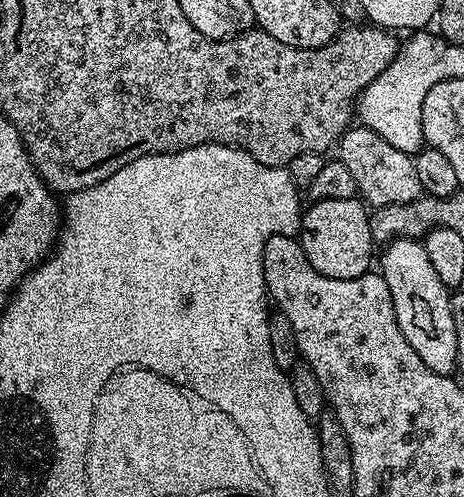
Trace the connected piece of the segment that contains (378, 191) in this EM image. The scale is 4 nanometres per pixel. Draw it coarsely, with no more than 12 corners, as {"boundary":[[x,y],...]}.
{"boundary":[[350,125],[339,161],[370,207],[422,197],[413,155]]}

